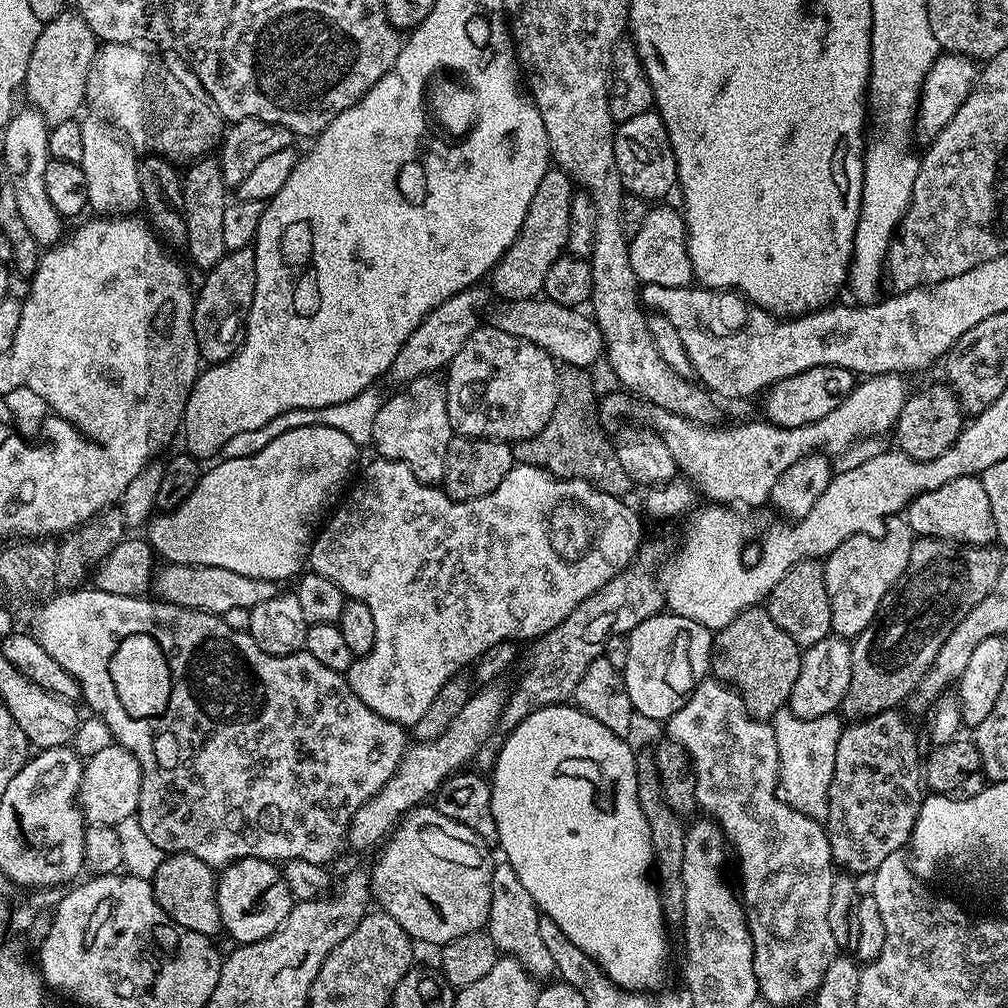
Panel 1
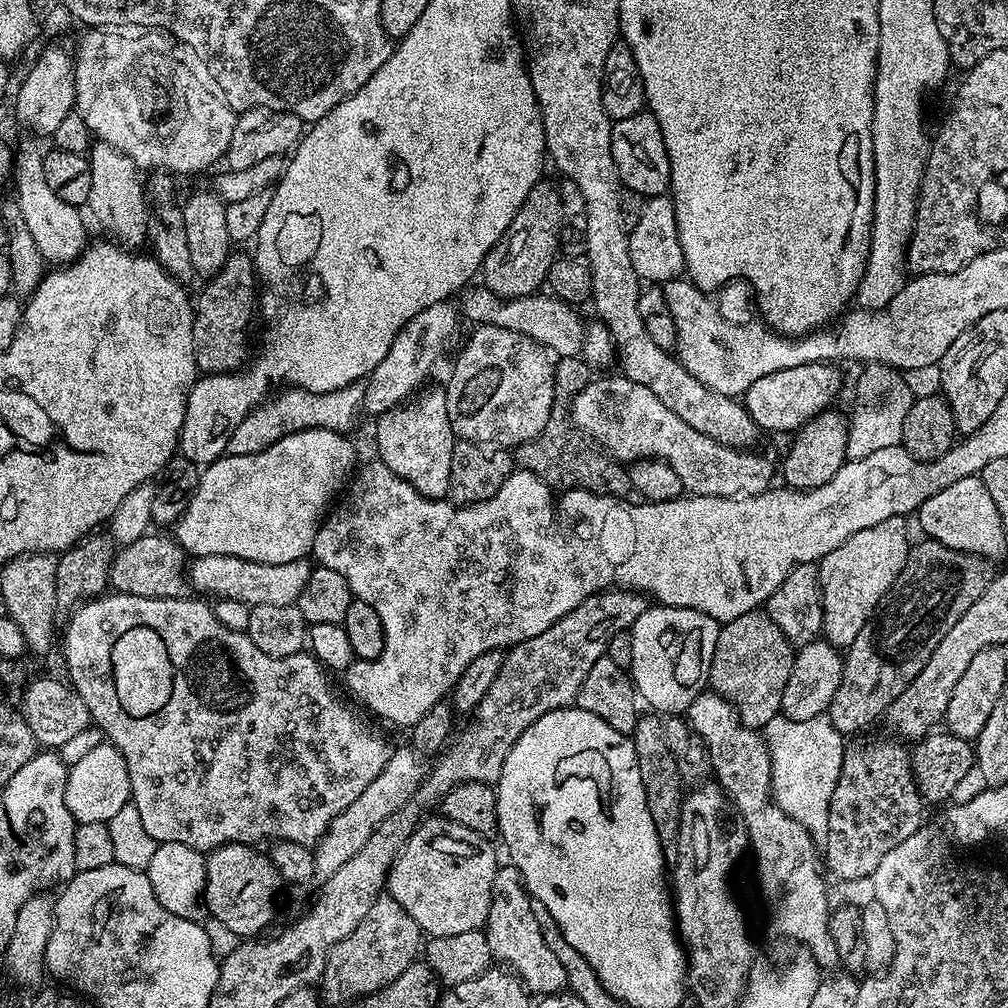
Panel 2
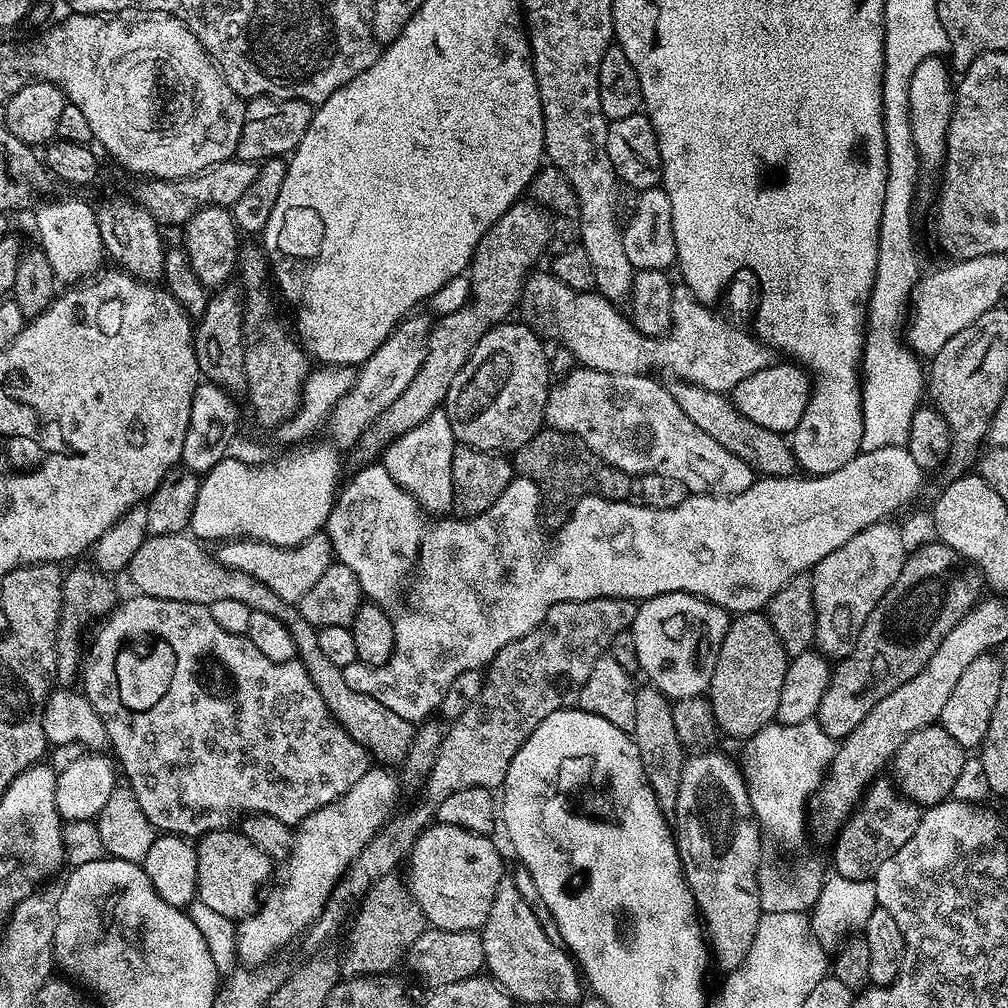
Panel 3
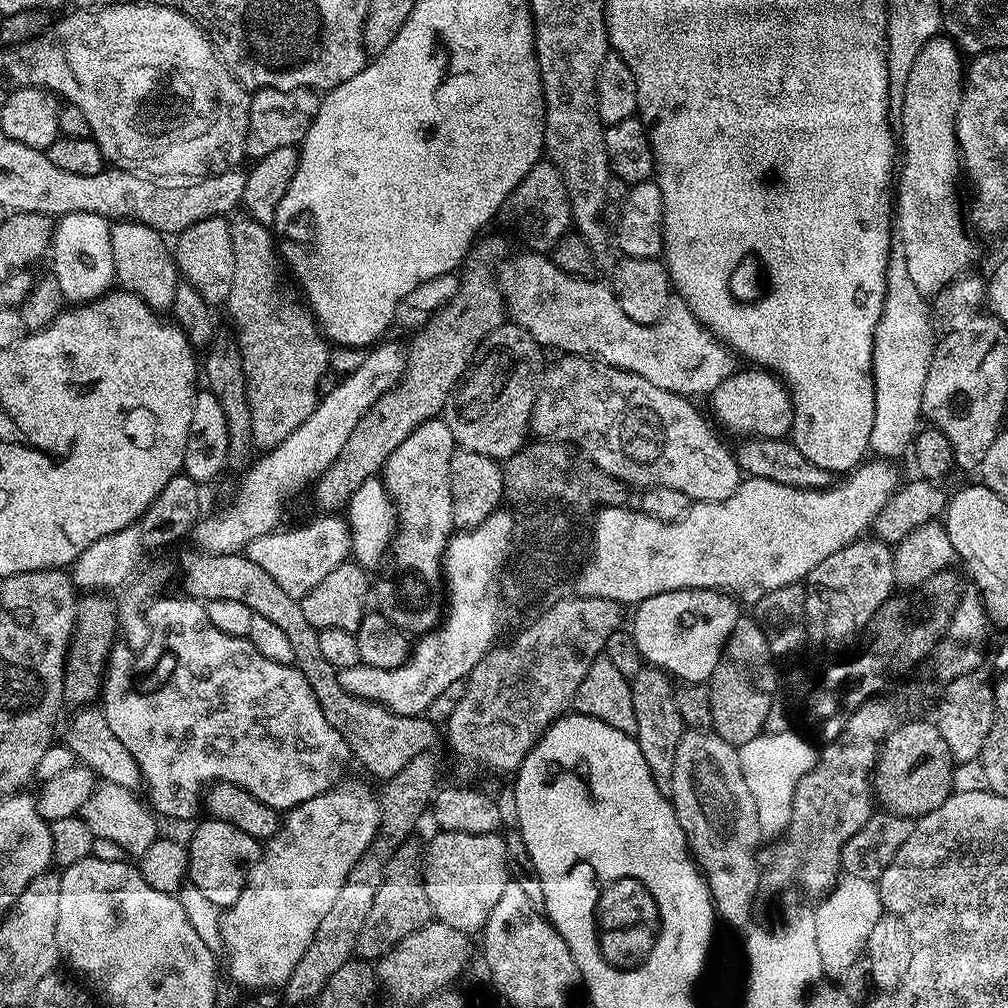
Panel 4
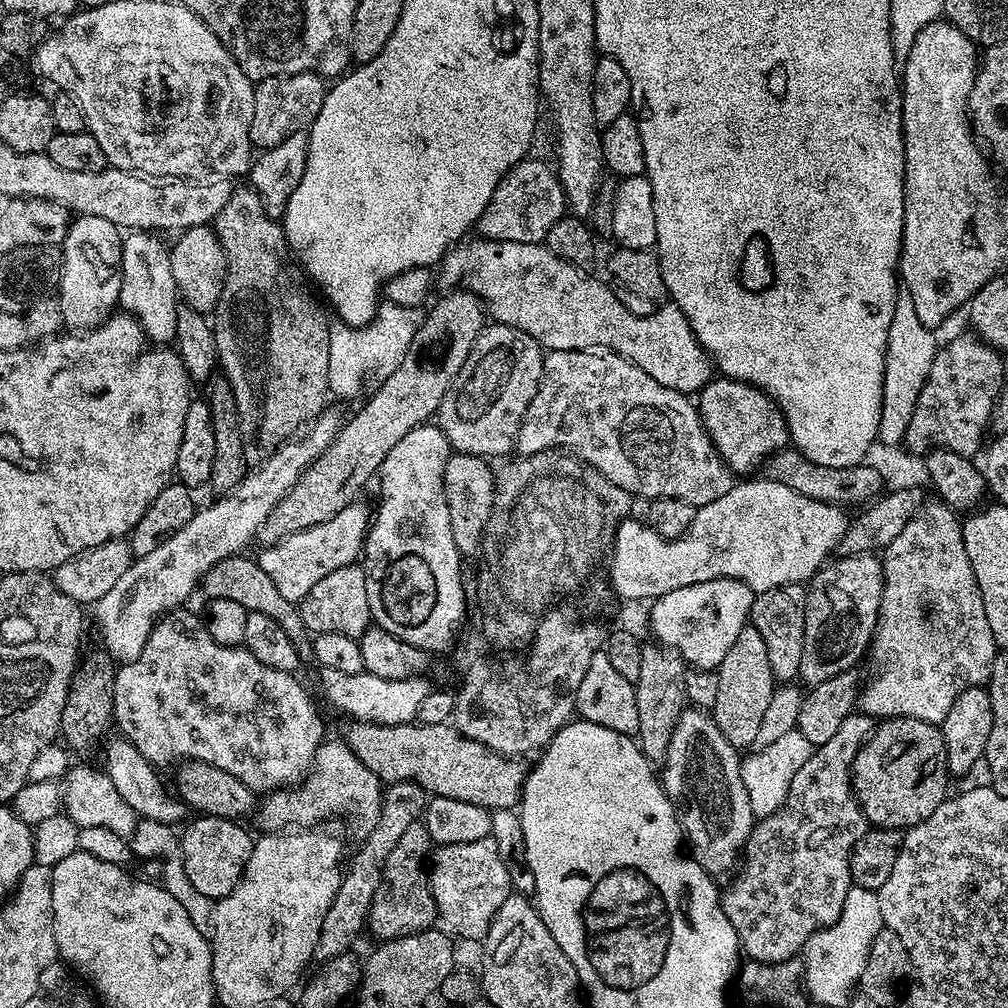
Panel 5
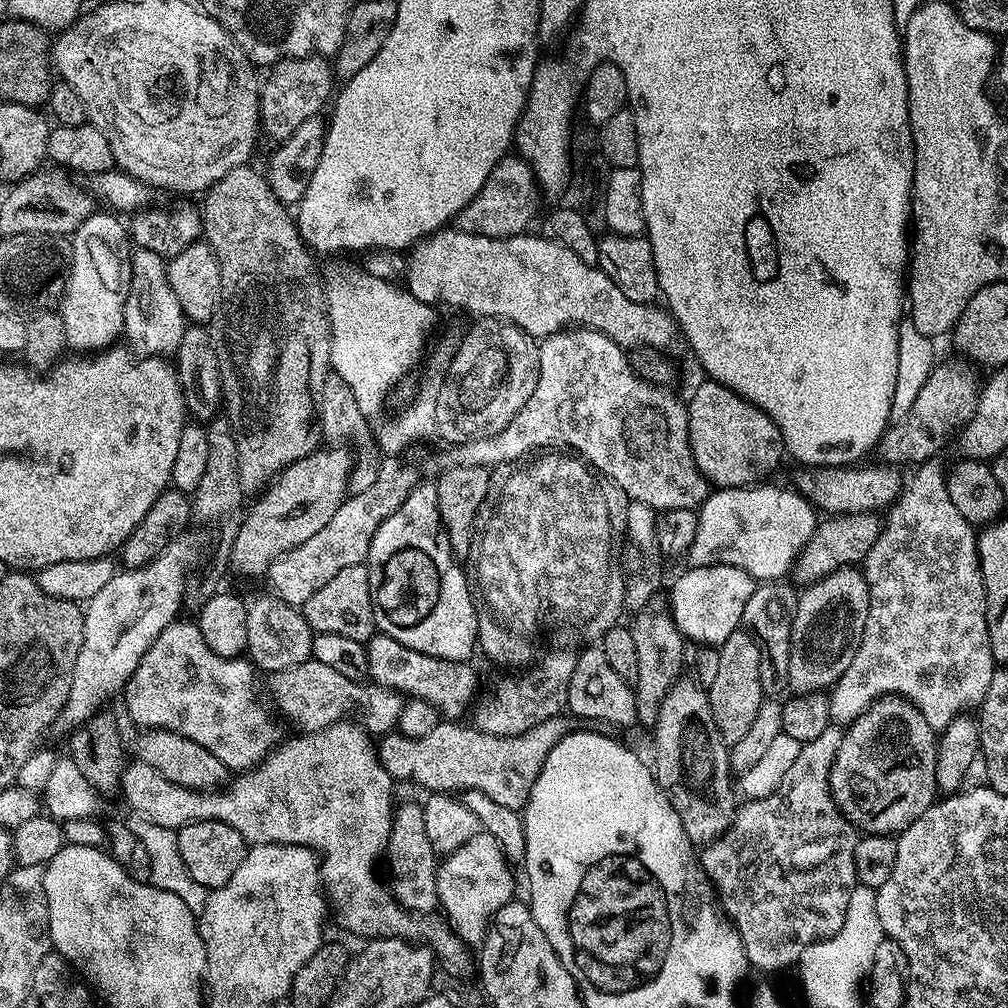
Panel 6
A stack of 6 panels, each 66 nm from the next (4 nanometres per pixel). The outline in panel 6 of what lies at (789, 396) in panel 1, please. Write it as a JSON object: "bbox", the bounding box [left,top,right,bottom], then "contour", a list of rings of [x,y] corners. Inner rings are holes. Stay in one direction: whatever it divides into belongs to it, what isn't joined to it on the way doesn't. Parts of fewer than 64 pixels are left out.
{"bbox":[686,378,786,488],"contour":[[[707,378],[701,379],[701,384],[692,392],[692,397],[687,397],[686,407],[688,409],[688,433],[690,434],[690,450],[694,454],[694,462],[698,466],[700,473],[707,478],[709,485],[721,488],[746,488],[756,486],[761,483],[776,467],[780,464],[780,459],[785,459],[786,449],[784,447],[784,439],[780,433],[780,427],[775,424],[756,404],[751,404],[746,398],[742,398],[738,394],[734,394],[734,390],[730,390],[726,386],[722,386],[717,380]]]}

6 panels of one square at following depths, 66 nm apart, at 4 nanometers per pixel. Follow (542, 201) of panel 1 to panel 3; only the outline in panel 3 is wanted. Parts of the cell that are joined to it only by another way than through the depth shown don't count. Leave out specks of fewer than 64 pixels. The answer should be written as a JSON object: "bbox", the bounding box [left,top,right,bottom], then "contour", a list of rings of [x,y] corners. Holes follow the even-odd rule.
{"bbox":[362,198,554,449],"contour":[[[521,198],[486,230],[482,242],[472,255],[470,277],[472,284],[471,301],[464,308],[454,313],[440,316],[432,325],[432,333],[428,336],[428,353],[414,374],[414,382],[382,410],[382,414],[362,437],[363,447],[383,449],[397,440],[406,430],[418,426],[431,412],[443,405],[446,394],[450,390],[450,382],[462,370],[462,366],[470,358],[474,346],[491,328],[503,324],[521,303],[524,285],[530,273],[537,267],[540,255],[549,247],[549,240],[554,231],[554,220],[549,209],[532,198]]]}

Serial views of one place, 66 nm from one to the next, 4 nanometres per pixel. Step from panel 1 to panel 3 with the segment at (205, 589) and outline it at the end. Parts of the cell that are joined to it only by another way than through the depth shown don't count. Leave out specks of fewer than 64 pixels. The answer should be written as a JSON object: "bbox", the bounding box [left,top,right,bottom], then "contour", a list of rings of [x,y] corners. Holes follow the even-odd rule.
{"bbox":[214,534,333,602],"contour":[[[317,534],[311,536],[306,542],[302,542],[293,548],[279,548],[273,544],[265,544],[263,540],[250,540],[237,538],[219,545],[220,548],[214,552],[214,559],[227,568],[237,568],[246,574],[250,574],[258,582],[270,586],[278,598],[289,602],[298,602],[322,574],[333,564],[332,543],[328,541],[327,535]]]}

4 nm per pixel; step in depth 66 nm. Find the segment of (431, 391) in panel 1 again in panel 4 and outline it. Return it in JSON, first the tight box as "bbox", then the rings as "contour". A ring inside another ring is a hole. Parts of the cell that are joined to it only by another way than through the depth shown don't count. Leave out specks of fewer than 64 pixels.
{"bbox":[374,419,457,634],"contour":[[[443,419],[427,420],[388,456],[382,469],[384,489],[396,509],[398,531],[391,537],[384,573],[374,580],[374,608],[405,634],[430,632],[442,619],[442,561],[448,537],[454,532],[448,479],[450,458],[457,447]]]}

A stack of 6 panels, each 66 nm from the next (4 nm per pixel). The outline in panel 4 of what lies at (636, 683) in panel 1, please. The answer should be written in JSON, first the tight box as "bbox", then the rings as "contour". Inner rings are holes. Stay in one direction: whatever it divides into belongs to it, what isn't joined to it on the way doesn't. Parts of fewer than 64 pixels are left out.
{"bbox":[630,588,742,685],"contour":[[[683,588],[666,594],[654,594],[654,598],[646,598],[635,605],[630,616],[630,631],[637,643],[640,656],[653,668],[661,668],[673,681],[685,685],[703,684],[712,679],[714,666],[718,666],[718,658],[726,646],[726,638],[730,638],[730,630],[742,617],[741,605],[736,597],[727,592],[716,592],[712,588]]]}

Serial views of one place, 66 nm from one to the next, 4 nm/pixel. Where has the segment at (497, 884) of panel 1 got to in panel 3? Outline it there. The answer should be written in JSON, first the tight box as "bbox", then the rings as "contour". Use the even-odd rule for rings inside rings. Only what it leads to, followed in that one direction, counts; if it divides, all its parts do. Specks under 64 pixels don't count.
{"bbox":[480,878,582,1004],"contour":[[[510,878],[500,881],[480,937],[484,947],[487,971],[492,979],[497,980],[508,992],[513,1001],[520,1003],[521,1000],[524,1004],[576,1004],[579,1002],[582,976],[575,959],[561,945],[550,942],[550,938],[546,938],[546,930],[538,926],[538,918],[534,918],[533,911],[526,906],[525,899],[518,894],[518,889]]]}

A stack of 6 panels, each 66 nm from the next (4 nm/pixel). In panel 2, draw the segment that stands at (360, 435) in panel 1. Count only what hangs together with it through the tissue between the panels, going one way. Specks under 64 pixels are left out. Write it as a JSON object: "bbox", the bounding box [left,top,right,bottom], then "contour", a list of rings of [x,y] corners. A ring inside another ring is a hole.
{"bbox":[224,382,365,456],"contour":[[[360,382],[333,392],[307,392],[304,388],[295,386],[281,391],[284,393],[277,400],[269,399],[250,414],[246,414],[242,422],[238,422],[234,434],[230,434],[230,442],[226,442],[224,451],[229,456],[258,454],[274,442],[307,428],[329,428],[335,432],[347,433],[348,427],[355,422],[356,415],[361,415],[365,391],[365,385]]]}

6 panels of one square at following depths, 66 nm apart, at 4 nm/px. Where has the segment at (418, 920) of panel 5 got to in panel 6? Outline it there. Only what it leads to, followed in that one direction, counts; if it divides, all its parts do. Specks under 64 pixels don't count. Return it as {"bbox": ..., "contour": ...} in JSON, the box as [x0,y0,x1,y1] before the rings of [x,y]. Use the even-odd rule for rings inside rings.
{"bbox":[386,800,439,914],"contour":[[[408,800],[401,808],[399,805],[395,809],[392,829],[388,831],[387,860],[386,887],[403,908],[407,908],[413,914],[421,914],[420,912],[428,912],[439,905],[438,882],[436,881],[438,854],[434,846],[430,846],[430,837],[426,834],[423,803],[415,804],[414,801]]]}

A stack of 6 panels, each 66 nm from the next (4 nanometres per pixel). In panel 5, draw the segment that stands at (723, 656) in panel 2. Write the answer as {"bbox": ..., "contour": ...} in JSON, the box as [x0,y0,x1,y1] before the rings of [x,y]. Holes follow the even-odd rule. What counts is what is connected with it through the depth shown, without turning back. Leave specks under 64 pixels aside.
{"bbox":[710,626,774,750],"contour":[[[745,626],[742,634],[734,638],[730,650],[726,650],[726,658],[722,658],[715,672],[718,698],[714,698],[714,706],[710,710],[712,721],[718,730],[722,730],[722,738],[726,738],[726,742],[730,742],[737,750],[751,749],[774,689],[770,658],[766,658],[766,642],[762,642],[762,634],[758,634],[754,627]]]}

